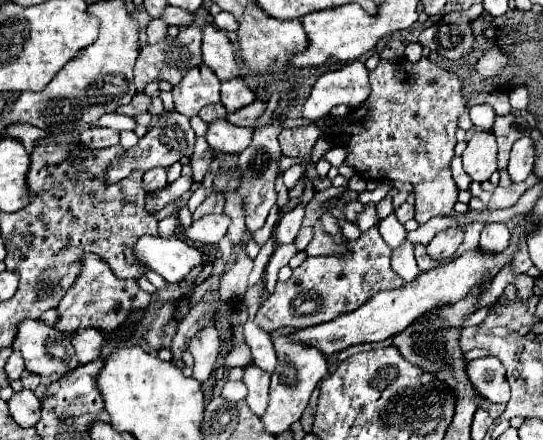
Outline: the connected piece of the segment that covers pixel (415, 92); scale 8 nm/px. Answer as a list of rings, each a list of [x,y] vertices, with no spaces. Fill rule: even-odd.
[[[408,58],[398,60],[382,60],[370,72],[370,86],[372,92],[358,108],[350,110],[344,118],[332,120],[330,130],[324,132],[328,140],[334,138],[334,146],[344,146],[348,156],[344,160],[346,166],[358,170],[358,174],[366,180],[382,182],[382,180],[400,180],[410,182],[416,194],[416,220],[426,222],[438,214],[450,214],[452,206],[456,204],[458,188],[450,174],[450,160],[454,158],[454,144],[456,144],[456,128],[458,116],[466,110],[464,96],[460,94],[460,80],[454,72],[440,68],[438,64],[430,62],[428,58],[420,58],[418,62],[410,62]]]

